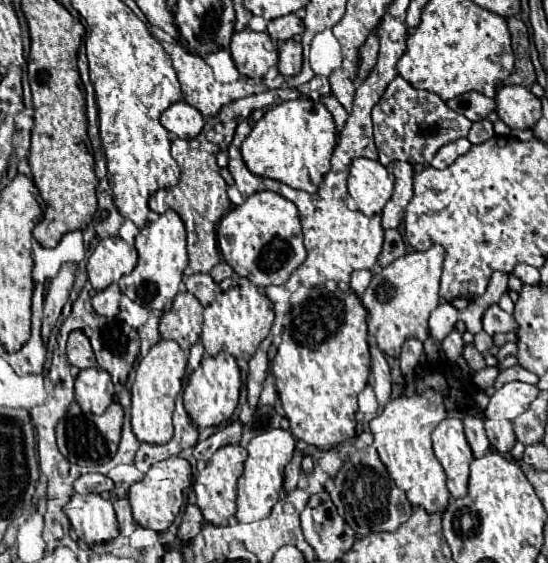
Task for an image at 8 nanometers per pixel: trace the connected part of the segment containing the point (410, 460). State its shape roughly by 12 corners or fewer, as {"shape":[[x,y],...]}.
{"shape":[[434,391],[388,401],[374,447],[408,501],[448,507],[430,435],[446,417]]}

